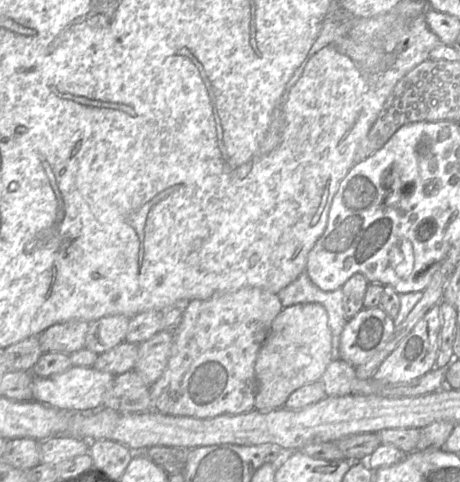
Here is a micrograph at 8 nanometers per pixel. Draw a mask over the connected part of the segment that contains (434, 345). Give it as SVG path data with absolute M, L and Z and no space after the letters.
M435 304L382 362L372 378L387 383L404 383L415 380L432 370L436 366L439 352L441 326L441 307L440 304Z

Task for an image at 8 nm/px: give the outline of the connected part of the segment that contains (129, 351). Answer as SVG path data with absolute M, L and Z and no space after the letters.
M123 341L114 348L99 354L92 367L113 375L133 370L138 357L138 346L139 344Z

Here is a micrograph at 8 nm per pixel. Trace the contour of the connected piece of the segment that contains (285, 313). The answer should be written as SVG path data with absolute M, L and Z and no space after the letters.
M302 303L282 308L272 321L255 360L254 409L272 411L284 407L293 391L320 381L331 360L332 336L325 307L320 303Z

